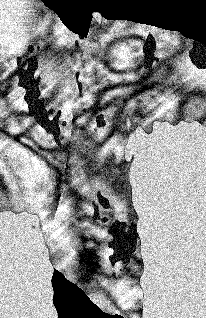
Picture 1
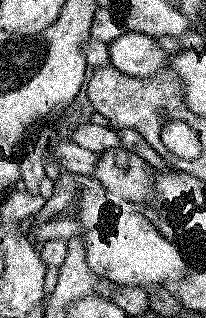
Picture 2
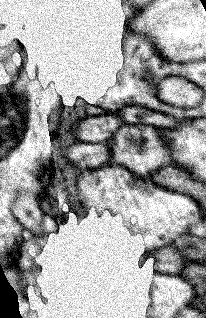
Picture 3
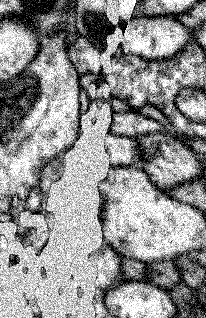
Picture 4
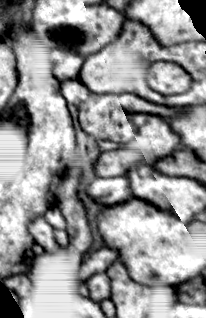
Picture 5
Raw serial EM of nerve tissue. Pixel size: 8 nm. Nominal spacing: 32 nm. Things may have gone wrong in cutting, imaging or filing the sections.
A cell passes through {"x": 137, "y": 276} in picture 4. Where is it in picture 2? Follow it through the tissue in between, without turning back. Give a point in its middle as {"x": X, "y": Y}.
{"x": 105, "y": 289}

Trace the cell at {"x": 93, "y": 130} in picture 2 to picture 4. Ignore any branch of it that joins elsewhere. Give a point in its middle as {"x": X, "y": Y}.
{"x": 127, "y": 125}

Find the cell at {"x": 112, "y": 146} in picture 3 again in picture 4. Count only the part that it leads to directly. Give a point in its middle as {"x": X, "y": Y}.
{"x": 170, "y": 164}

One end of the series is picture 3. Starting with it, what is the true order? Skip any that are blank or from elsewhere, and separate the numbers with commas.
3, 2, 5, 1, 4

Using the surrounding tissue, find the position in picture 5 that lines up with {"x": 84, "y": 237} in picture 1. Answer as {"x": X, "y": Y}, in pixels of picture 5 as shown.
{"x": 37, "y": 240}

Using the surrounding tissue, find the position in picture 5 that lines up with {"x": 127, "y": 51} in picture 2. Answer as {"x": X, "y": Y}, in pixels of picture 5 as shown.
{"x": 95, "y": 73}

